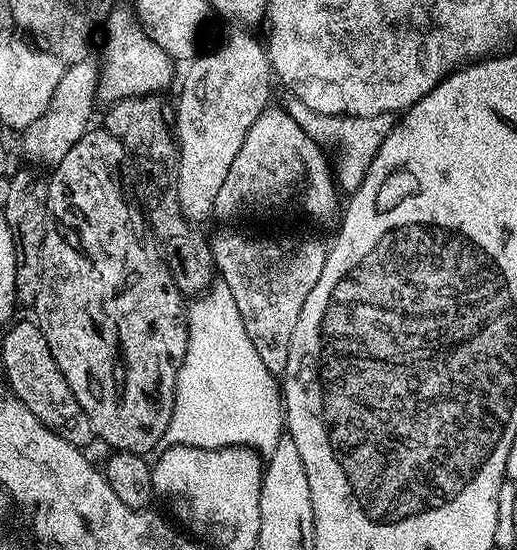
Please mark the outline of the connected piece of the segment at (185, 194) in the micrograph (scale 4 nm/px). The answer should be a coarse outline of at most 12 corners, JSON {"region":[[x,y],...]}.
{"region":[[247,30],[187,64],[174,134],[178,205],[213,218],[250,125],[269,106]]}

